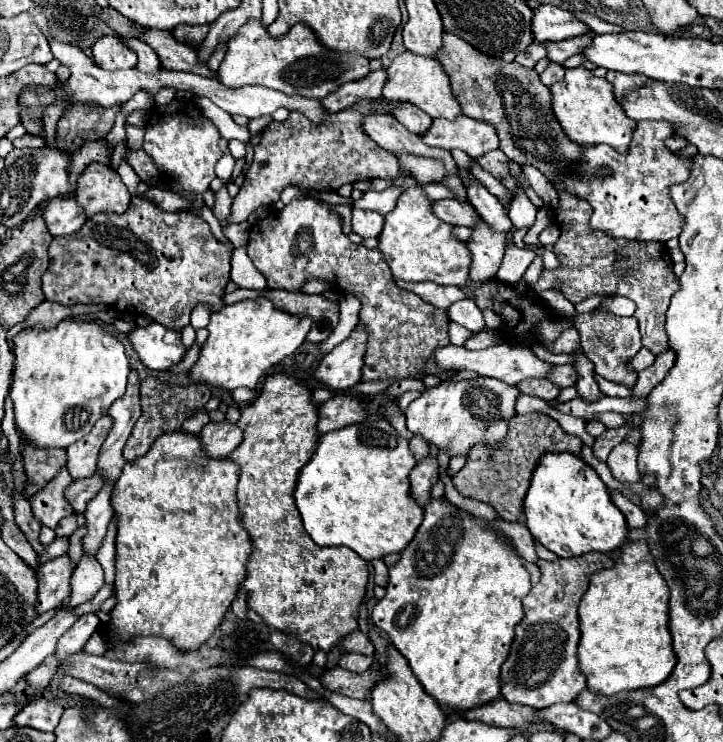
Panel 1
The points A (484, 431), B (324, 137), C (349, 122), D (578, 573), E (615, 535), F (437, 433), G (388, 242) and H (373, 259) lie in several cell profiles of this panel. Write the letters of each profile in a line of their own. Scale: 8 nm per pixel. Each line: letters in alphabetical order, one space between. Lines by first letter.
A F
B C
D
E
G
H

